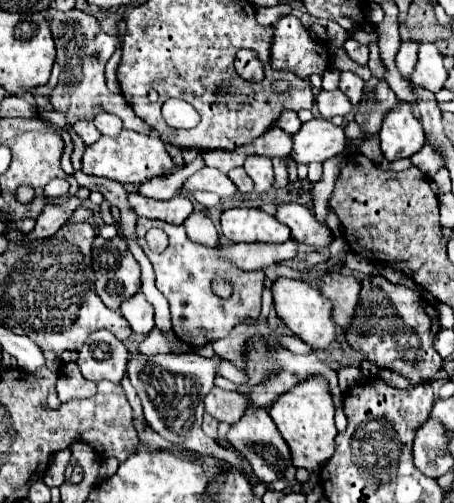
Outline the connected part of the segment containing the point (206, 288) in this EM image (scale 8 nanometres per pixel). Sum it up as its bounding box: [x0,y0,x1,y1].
[136,217,266,347]

